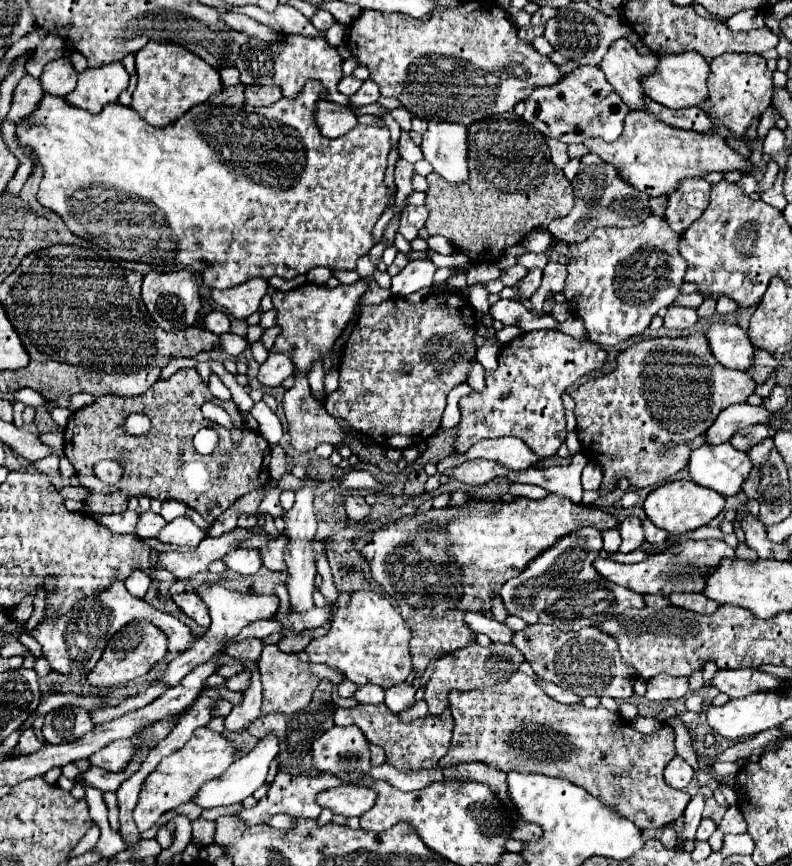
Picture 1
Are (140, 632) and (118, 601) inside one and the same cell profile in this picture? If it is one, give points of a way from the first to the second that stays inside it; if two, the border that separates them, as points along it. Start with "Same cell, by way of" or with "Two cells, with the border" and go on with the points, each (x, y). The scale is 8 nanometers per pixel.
Two cells, with the border (86, 675), (94, 669), (97, 661), (102, 657), (107, 643), (124, 631), (127, 625), (136, 620), (147, 621), (162, 630), (169, 640), (169, 650)

